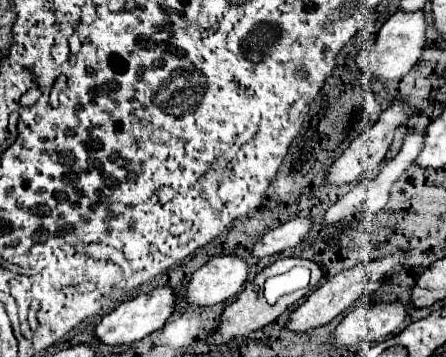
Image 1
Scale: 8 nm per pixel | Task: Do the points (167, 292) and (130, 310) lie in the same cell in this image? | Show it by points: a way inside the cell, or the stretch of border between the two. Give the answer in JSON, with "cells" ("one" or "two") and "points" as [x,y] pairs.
{"cells":"one","points":[[141,311]]}

